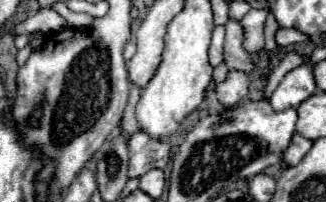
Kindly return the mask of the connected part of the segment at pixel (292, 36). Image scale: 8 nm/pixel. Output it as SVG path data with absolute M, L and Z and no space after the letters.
M279 27L277 33L275 33L275 41L277 41L277 45L279 45L281 51L283 51L285 47L295 45L295 43L301 43L301 41L305 41L305 39L307 39L307 37L301 35L301 31L293 31L293 29L283 29L283 27Z

